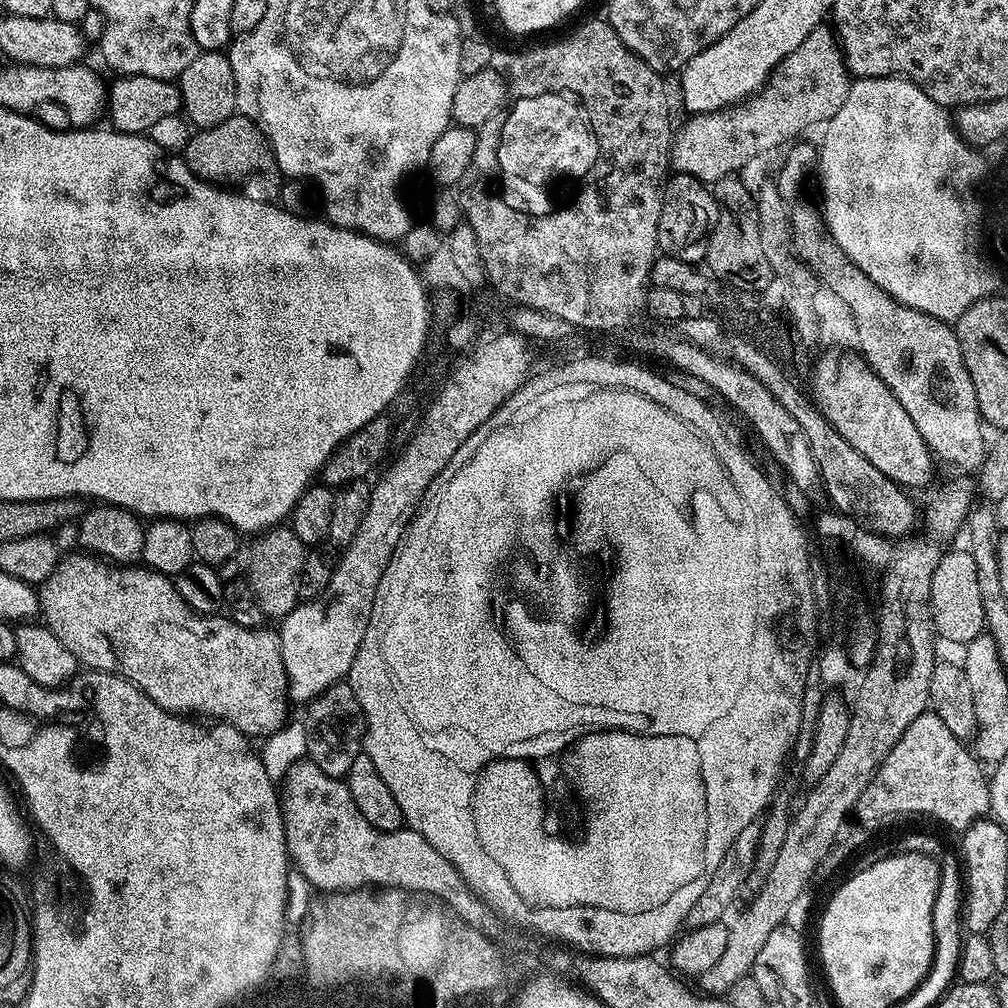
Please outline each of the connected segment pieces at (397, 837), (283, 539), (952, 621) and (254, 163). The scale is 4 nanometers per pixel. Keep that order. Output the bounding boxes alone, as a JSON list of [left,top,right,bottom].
[[279,758,504,941],[246,526,306,618],[930,549,985,646],[182,114,278,190]]

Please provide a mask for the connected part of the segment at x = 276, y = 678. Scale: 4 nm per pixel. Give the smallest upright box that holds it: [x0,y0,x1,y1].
[38,554,290,738]

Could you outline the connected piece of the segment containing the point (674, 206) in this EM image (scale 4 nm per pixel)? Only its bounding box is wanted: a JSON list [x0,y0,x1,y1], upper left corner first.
[658,174,716,266]

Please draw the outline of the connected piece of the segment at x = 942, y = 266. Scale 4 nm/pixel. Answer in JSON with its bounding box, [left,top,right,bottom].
[818,76,992,322]

